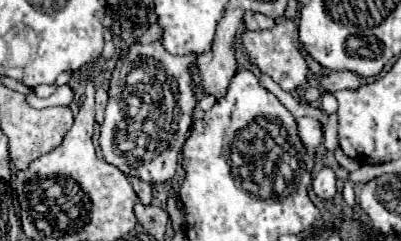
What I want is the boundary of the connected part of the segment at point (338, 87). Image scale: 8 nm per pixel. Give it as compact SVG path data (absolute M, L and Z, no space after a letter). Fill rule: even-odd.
M333 71L329 75L325 75L321 79L321 87L329 93L335 93L335 91L343 91L343 89L351 89L351 91L357 91L359 87L363 87L365 81L351 73L351 71Z

